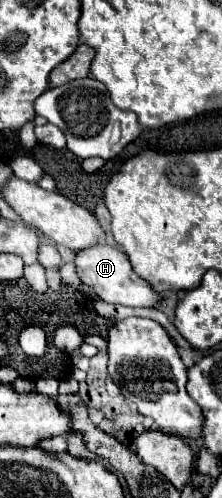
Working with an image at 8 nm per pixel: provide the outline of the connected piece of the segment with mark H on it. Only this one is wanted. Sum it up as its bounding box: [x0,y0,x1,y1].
[74,245,164,309]

